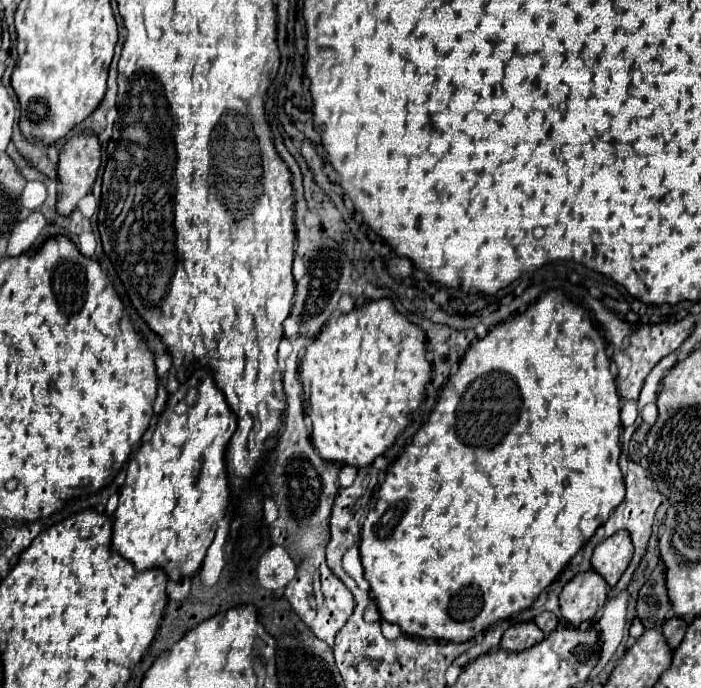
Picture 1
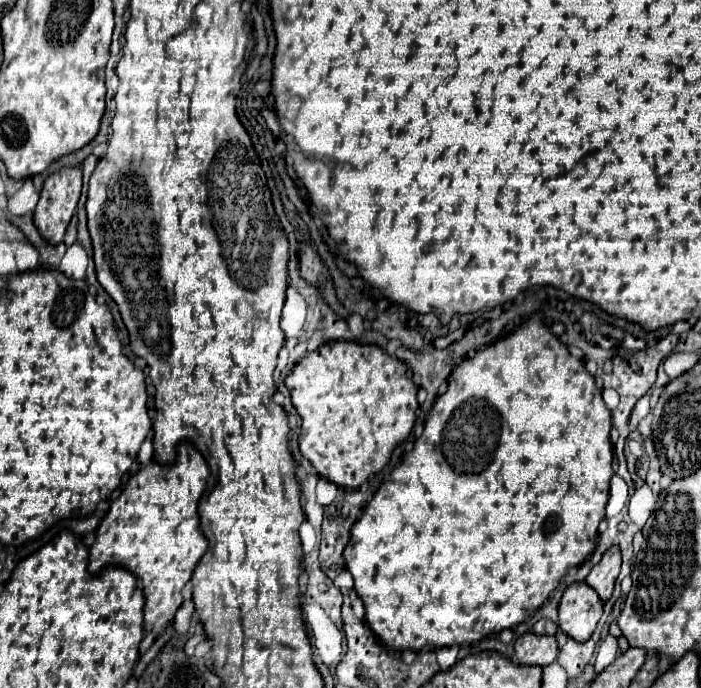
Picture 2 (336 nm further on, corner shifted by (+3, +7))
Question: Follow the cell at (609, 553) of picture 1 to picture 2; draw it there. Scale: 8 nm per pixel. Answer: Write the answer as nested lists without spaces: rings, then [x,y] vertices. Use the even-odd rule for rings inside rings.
[[[611,546],[603,558],[593,566],[589,576],[585,578],[587,584],[599,594],[601,600],[609,600],[613,594],[613,586],[621,568],[621,550],[619,546]]]

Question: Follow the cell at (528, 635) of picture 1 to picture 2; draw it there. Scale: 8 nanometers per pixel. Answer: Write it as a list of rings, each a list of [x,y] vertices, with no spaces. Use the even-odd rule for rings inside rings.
[[[533,632],[521,634],[515,640],[515,652],[513,660],[517,664],[529,664],[529,666],[547,666],[557,658],[557,640],[555,636],[539,636]]]

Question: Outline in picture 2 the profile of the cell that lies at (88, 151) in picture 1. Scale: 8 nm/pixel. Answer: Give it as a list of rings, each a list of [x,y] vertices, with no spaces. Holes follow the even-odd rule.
[[[81,164],[61,168],[47,176],[39,204],[33,212],[35,226],[45,240],[59,244],[63,240],[65,228],[71,222],[71,216],[77,208],[83,184]]]

